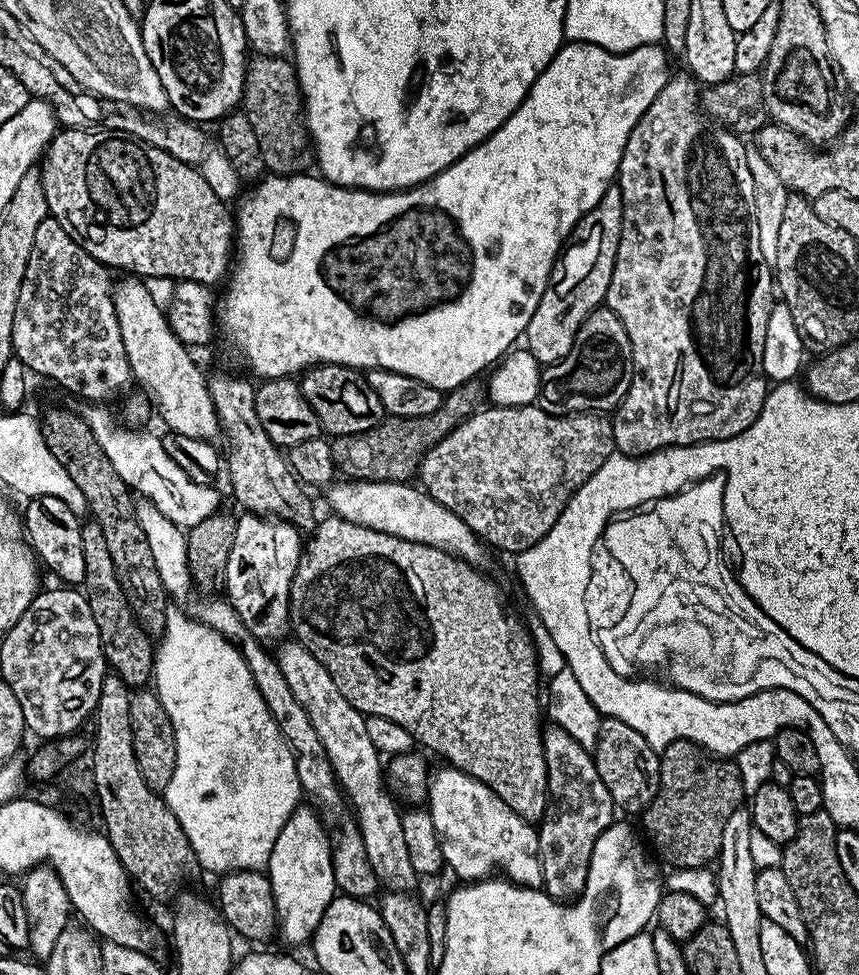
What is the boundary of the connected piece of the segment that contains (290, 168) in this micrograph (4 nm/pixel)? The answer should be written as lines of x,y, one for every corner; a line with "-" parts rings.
258,55
249,59
244,75
242,110
250,118
250,126
254,126
254,134
258,134
258,147
262,149
264,166
269,173
299,176
313,167
314,149
304,119
304,96
291,59

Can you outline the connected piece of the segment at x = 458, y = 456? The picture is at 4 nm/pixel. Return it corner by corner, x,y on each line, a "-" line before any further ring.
536,404
521,408
488,406
463,420
425,454
418,480
429,496
458,514
485,545
493,544
504,552
519,554
550,531
568,500
612,456
613,438
611,419
604,414
578,412
575,416
551,416

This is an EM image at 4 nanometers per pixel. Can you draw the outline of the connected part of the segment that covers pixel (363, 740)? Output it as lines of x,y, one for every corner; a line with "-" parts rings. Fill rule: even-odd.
285,639
275,649
274,655
294,698
298,698
302,710
310,714
310,722
322,746
326,746
330,766
360,826
362,842
366,846
366,858
370,858
374,874
385,889
415,893
418,877
414,865
410,863
410,853
406,850
406,841
402,835
402,812
401,809
396,809
396,804
388,793
389,785
382,767
382,754
374,746
374,742
370,742
364,713
346,702
345,696
334,683
334,678
330,678
330,670
326,670
326,666
322,666
322,662
318,662
318,658
314,658
314,654
310,654
310,650
306,650
299,640

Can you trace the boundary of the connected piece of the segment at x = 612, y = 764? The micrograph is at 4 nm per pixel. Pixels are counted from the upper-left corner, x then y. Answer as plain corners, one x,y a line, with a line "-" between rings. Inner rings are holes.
601,719
594,759
598,778
606,782
606,790
610,790
612,803
619,811
621,808
624,812
640,814
650,806
659,788
661,757
638,730
626,726
626,722

